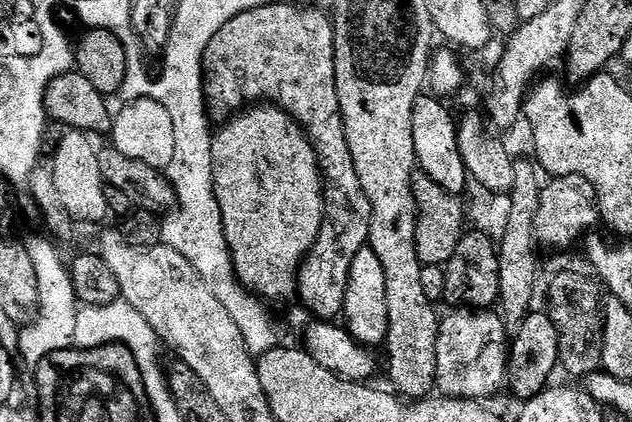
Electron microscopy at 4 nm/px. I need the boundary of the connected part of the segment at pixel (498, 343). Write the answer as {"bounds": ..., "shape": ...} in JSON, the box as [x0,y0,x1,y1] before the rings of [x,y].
{"bounds":[436,308,510,400],"shape":[[[457,308],[454,314],[440,319],[437,328],[437,377],[436,385],[440,393],[448,398],[467,398],[470,400],[489,400],[506,385],[509,377],[510,335],[505,329],[505,319],[500,313],[492,314],[489,308]]]}

